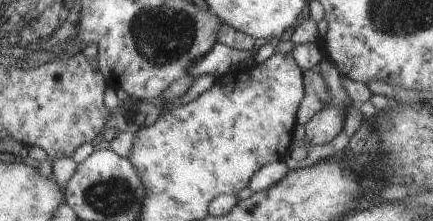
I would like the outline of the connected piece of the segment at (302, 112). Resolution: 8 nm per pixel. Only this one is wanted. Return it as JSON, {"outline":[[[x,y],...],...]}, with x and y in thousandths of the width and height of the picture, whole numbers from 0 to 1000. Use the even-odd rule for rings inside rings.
{"outline":[[[732,312],[697,317],[700,339],[700,448],[691,462],[681,511],[684,557],[709,552],[751,466],[760,439],[751,357],[741,348]]]}

